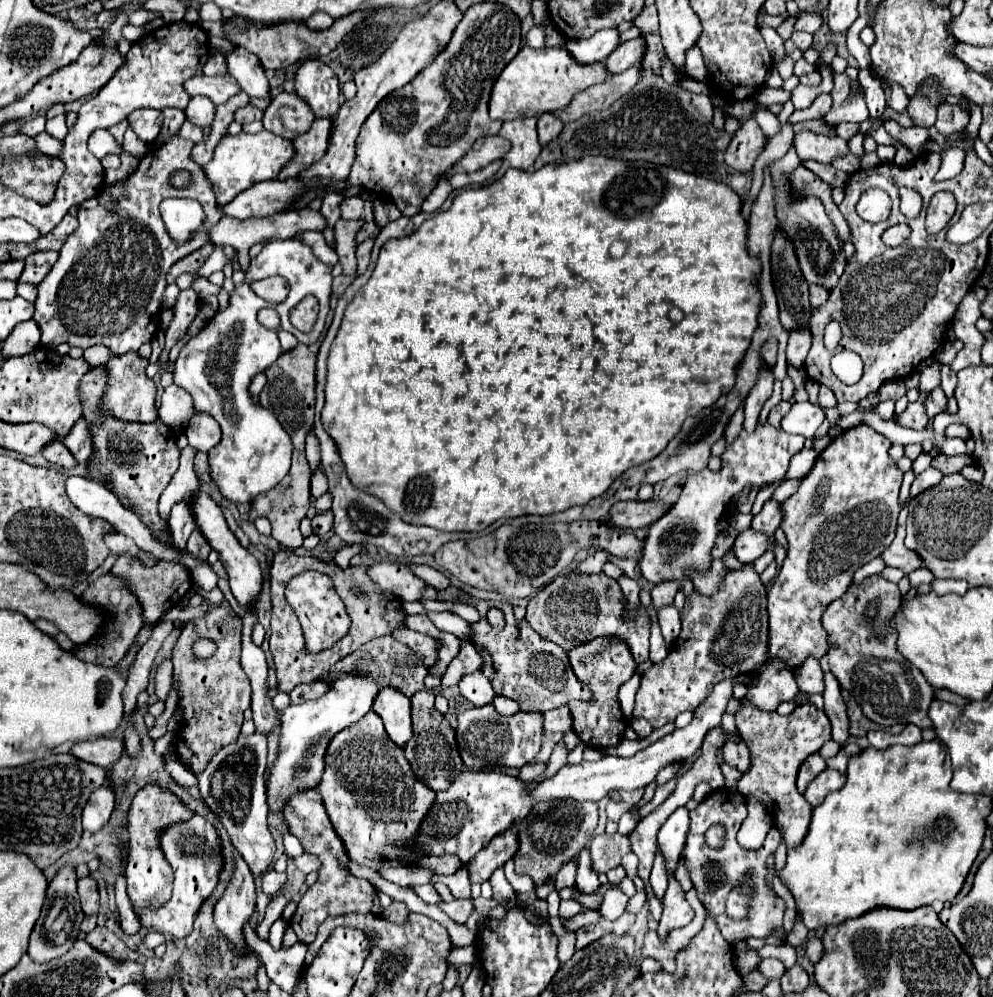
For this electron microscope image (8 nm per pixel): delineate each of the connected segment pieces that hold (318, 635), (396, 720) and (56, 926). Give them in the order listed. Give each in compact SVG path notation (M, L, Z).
M304 571L296 575L286 587L286 599L290 607L294 609L296 617L300 619L308 653L320 653L332 647L336 641L340 641L348 633L350 617L344 609L342 599L334 591L334 583L330 583L328 575L322 575L318 571Z
M382 687L374 699L372 709L382 717L390 739L404 747L404 743L412 737L410 699L394 687Z
M66 865L60 869L60 873L50 881L48 893L46 893L46 903L42 907L42 915L34 925L34 931L30 935L30 945L28 945L28 955L36 963L48 963L66 951L76 943L78 933L80 933L80 923L84 919L84 913L80 909L80 899L76 893L76 871L72 865Z

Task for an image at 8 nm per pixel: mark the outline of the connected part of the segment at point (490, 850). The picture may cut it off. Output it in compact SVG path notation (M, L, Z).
M514 823L504 833L498 833L488 847L484 847L472 861L470 861L470 879L472 883L482 883L490 879L492 871L502 867L508 859L514 857L518 851L518 825Z

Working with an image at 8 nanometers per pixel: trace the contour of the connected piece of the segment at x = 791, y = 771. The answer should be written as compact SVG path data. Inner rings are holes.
M742 699L740 709L736 711L736 727L742 741L750 747L750 771L744 771L738 781L738 791L742 791L742 795L754 795L768 809L788 849L798 847L808 833L812 807L806 803L806 797L798 793L796 775L802 761L830 741L830 721L826 713L806 703L802 707L798 705L788 717L782 717L776 711L758 711Z

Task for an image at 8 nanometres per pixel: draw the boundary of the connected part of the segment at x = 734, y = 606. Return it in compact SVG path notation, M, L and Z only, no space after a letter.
M750 563L740 571L730 569L714 597L708 599L694 591L680 617L680 637L662 663L656 663L642 673L636 693L634 717L644 717L654 729L674 721L684 711L694 711L724 677L732 679L746 671L760 671L768 659L766 587L760 583L760 577Z

